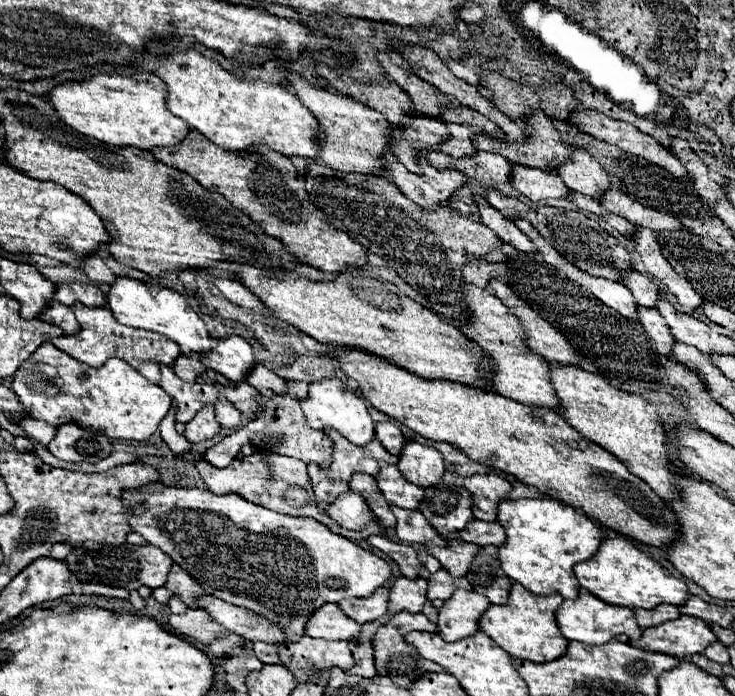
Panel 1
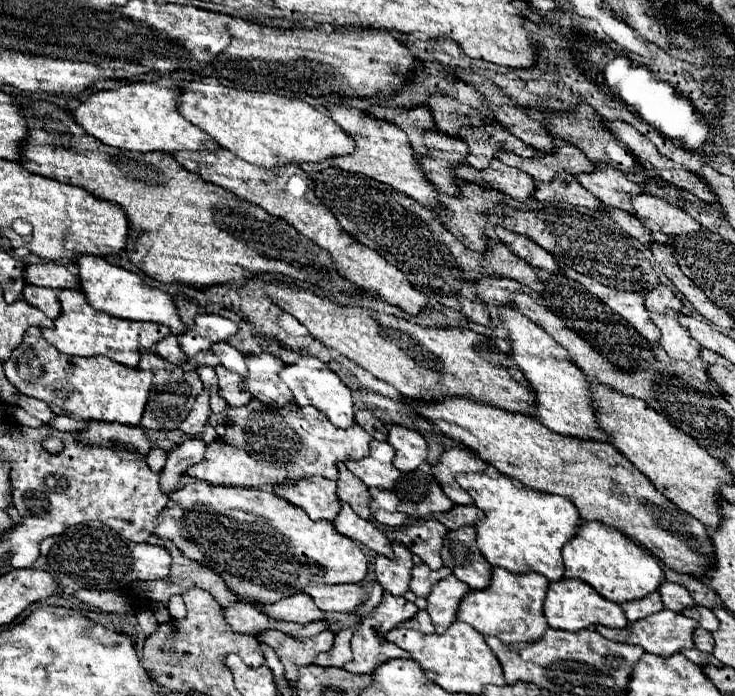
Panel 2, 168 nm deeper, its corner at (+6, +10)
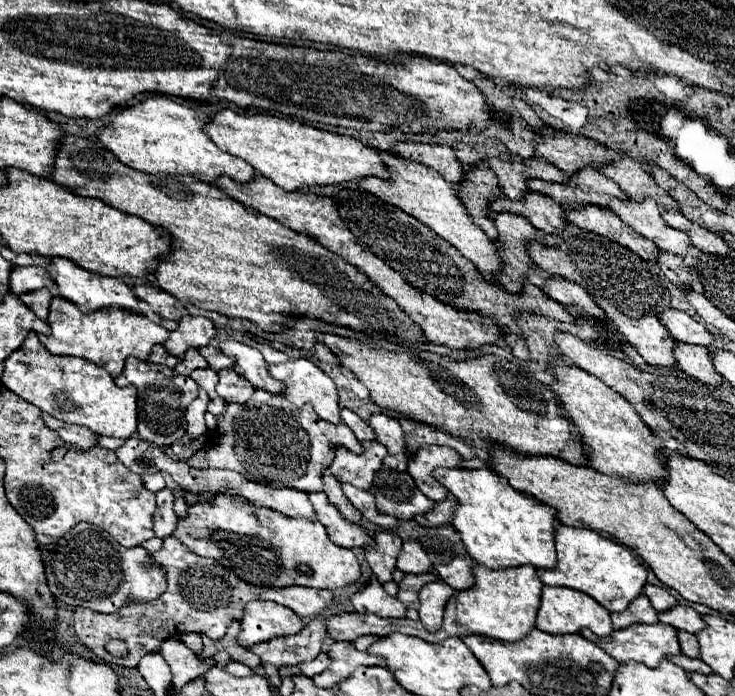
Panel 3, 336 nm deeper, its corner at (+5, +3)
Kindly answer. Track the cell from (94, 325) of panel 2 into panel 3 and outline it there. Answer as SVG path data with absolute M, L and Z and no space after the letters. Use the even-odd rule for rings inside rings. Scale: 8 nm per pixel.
M62 296L52 298L48 324L52 328L50 336L38 334L40 342L44 344L44 348L48 352L84 358L92 364L98 364L106 372L110 372L110 376L116 376L124 370L124 362L128 356L136 356L140 360L146 360L152 352L152 346L164 344L166 336L168 336L166 328L148 320L144 314L122 312L122 308L118 308L114 304L110 308L102 308L96 312L84 314L78 310L76 304L68 302Z

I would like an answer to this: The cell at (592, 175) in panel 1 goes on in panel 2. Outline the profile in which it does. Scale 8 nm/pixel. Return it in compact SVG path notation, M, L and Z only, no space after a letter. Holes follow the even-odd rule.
M599 161L595 163L593 173L579 173L575 179L579 185L589 189L589 193L593 193L603 205L617 207L629 213L633 213L629 195L641 193L641 187L635 181L631 181L627 175L623 175L615 167Z

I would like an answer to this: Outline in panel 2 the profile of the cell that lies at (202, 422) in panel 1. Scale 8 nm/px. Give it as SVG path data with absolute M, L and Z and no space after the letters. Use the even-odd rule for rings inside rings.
M199 395L197 397L197 401L195 401L195 405L193 405L193 409L191 409L191 413L187 415L187 419L181 423L181 431L183 433L187 433L187 435L201 435L203 433L203 429L205 429L205 425L207 425L207 419L209 419L209 415L211 415L211 409L209 409L209 395Z

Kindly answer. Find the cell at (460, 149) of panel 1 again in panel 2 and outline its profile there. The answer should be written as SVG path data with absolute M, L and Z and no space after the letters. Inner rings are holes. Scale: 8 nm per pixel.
M481 125L481 127L465 127L459 137L469 145L469 153L465 161L475 169L489 167L489 161L495 157L497 149L513 151L521 157L533 157L537 151L531 145L525 145L517 137L513 137L507 129L499 125Z

